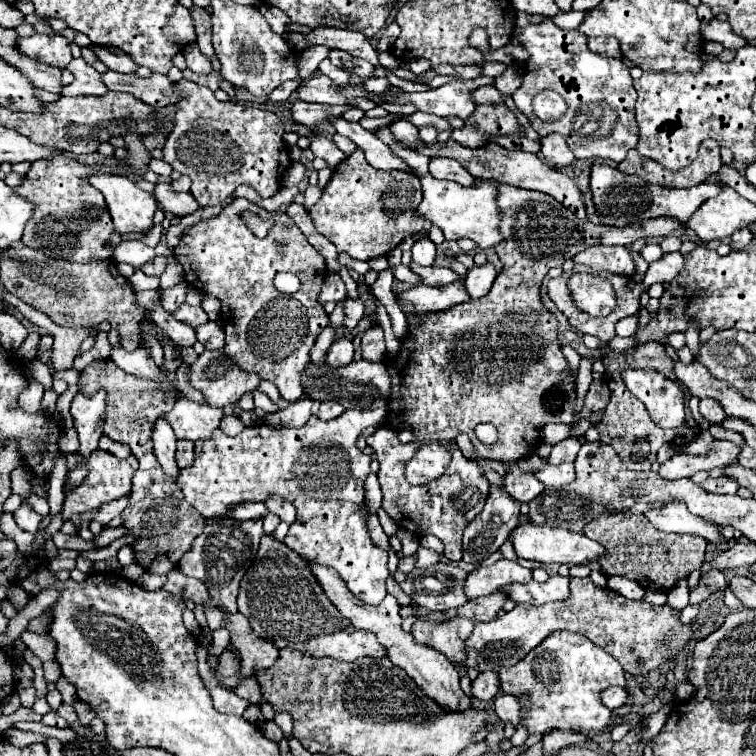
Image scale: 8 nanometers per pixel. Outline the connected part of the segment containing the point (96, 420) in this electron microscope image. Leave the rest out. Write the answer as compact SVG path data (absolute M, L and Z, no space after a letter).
M105 389L87 397L81 391L77 391L71 403L71 415L75 419L75 427L81 441L79 453L85 457L97 449L97 441L103 437L103 423L105 423L103 393Z

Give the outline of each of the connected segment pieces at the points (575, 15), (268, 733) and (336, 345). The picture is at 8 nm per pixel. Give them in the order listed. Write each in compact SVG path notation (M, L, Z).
M567 11L563 15L563 19L553 19L553 21L563 29L577 29L583 23L585 15L587 15L587 11Z
M265 721L265 727L263 727L263 733L265 733L265 737L267 739L271 739L271 741L275 741L275 743L279 743L281 741L281 727L275 723L275 721Z
M335 339L331 349L327 351L327 363L331 367L341 367L353 361L353 343L349 339Z

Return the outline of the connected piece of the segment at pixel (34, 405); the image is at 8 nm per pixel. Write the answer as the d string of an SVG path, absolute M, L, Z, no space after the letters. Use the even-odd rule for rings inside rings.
M31 381L27 385L27 389L19 395L19 403L25 411L29 413L35 413L35 411L41 411L41 399L43 399L43 385L37 383L37 381Z

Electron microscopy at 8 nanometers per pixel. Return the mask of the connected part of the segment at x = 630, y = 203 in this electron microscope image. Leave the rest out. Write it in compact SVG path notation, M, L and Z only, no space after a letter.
M595 163L591 167L591 191L593 191L593 201L597 207L597 213L609 221L613 221L613 225L625 225L631 221L643 221L643 219L651 219L651 217L675 217L679 221L687 221L691 217L691 213L709 197L719 195L723 189L721 177L717 175L709 175L705 181L701 181L695 187L689 189L667 189L667 187L659 187L653 183L643 183L641 177L637 175L625 175L621 171L617 171L611 165L601 165Z

